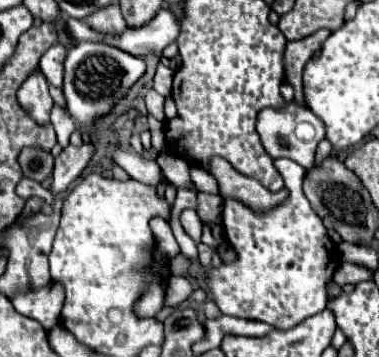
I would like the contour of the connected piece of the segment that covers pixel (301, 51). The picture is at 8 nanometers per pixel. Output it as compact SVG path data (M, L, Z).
M316 31L310 37L304 37L302 41L288 41L286 53L284 53L284 67L286 67L286 81L292 83L296 95L294 103L306 107L304 95L302 95L302 69L312 59L312 55L322 47L324 39L330 35L330 31Z

